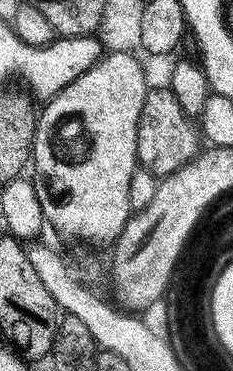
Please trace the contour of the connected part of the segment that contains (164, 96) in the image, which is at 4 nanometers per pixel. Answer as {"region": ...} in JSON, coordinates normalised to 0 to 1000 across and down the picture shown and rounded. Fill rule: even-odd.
{"region":[[[725,235],[635,237],[588,332],[592,442],[695,482],[742,461],[794,450],[824,429],[854,420],[858,410],[858,340],[824,315],[794,310],[794,299],[777,299],[777,278],[760,278],[760,256],[742,256]]]}

